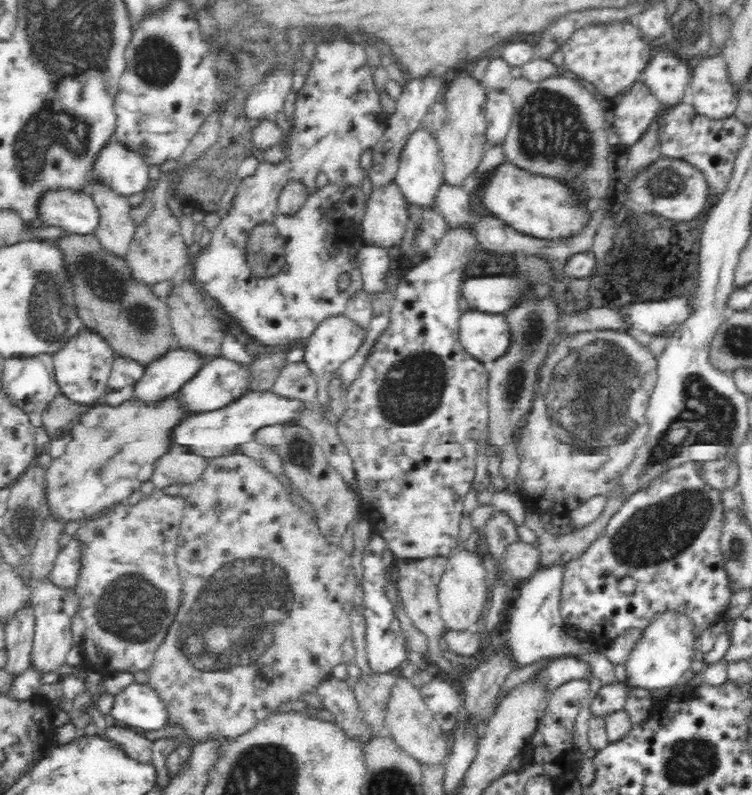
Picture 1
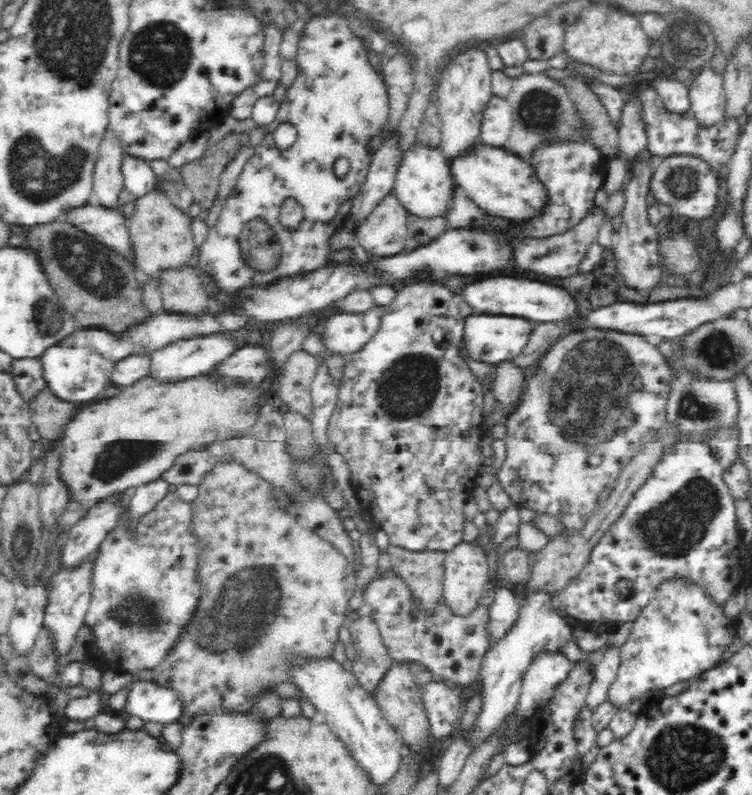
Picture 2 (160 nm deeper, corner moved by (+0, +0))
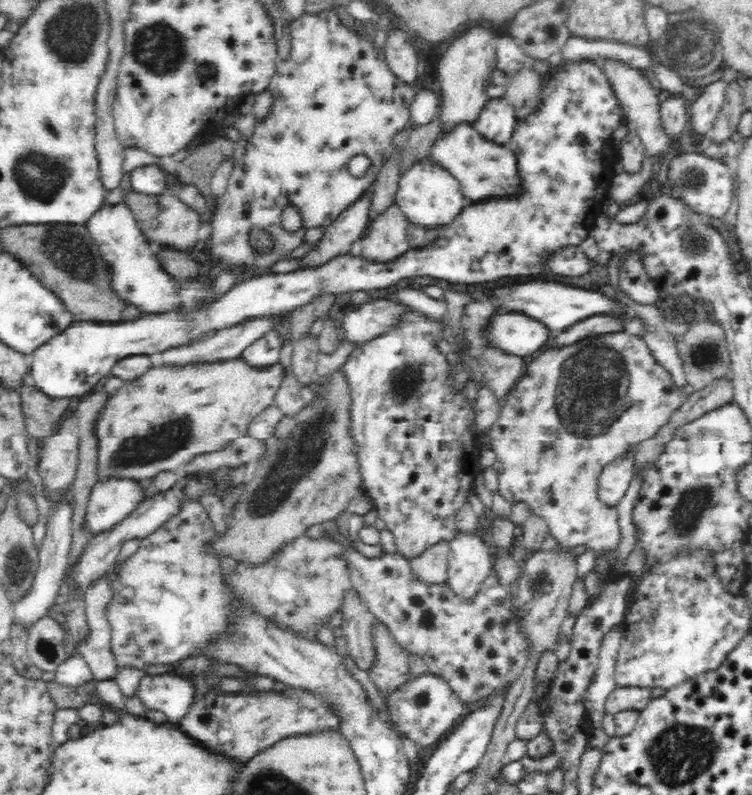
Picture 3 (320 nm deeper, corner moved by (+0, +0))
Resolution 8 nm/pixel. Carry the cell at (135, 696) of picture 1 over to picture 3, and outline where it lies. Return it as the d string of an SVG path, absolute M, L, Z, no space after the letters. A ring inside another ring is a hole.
M171 673L146 675L136 691L148 711L162 712L170 724L180 724L194 702L195 687Z

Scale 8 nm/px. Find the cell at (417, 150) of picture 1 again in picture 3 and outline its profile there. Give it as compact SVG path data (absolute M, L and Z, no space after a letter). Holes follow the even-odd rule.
M427 157L408 167L401 174L395 202L402 209L410 224L418 226L440 228L452 222L465 208L464 195L459 189L459 182L449 174L440 164L431 162Z

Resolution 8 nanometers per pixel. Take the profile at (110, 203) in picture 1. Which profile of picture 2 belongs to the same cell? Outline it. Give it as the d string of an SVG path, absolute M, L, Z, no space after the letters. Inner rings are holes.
M107 131L105 140L100 144L99 156L92 174L92 200L95 204L120 210L120 192L125 189L124 179L120 168L124 160L124 150L121 148L120 140Z

